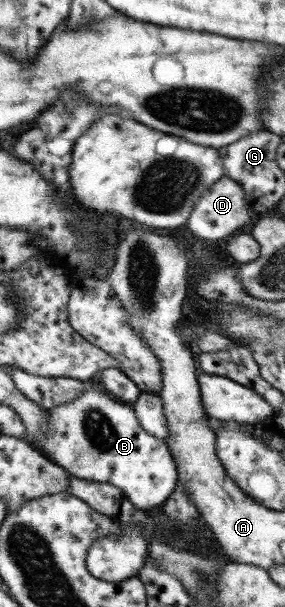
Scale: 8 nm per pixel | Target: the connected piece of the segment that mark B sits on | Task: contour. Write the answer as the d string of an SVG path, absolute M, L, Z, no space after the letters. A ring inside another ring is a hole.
M93 385L91 388L85 388L74 401L45 410L45 413L49 418L43 430L37 436L25 436L25 440L47 459L61 466L69 476L111 484L122 491L128 502L143 510L164 503L171 494L177 483L177 470L170 450L166 442L152 436L138 424L132 406L114 400L99 385Z

